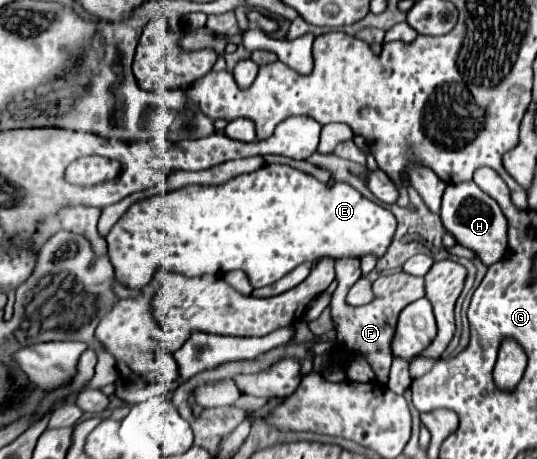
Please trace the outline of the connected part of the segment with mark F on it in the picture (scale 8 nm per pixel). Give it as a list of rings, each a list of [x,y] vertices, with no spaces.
[[[398,272],[398,274],[392,274],[392,276],[380,276],[374,282],[372,288],[374,288],[376,298],[370,304],[366,304],[366,306],[350,306],[350,304],[346,304],[346,316],[332,316],[332,318],[334,318],[334,324],[336,324],[338,340],[344,346],[348,346],[352,352],[356,350],[356,354],[364,356],[368,360],[368,364],[372,366],[372,370],[376,372],[378,382],[386,384],[388,382],[390,362],[392,362],[390,344],[394,340],[398,314],[410,302],[414,302],[418,298],[424,298],[426,288],[424,288],[424,278],[412,276],[412,274],[406,274],[406,272]]]

